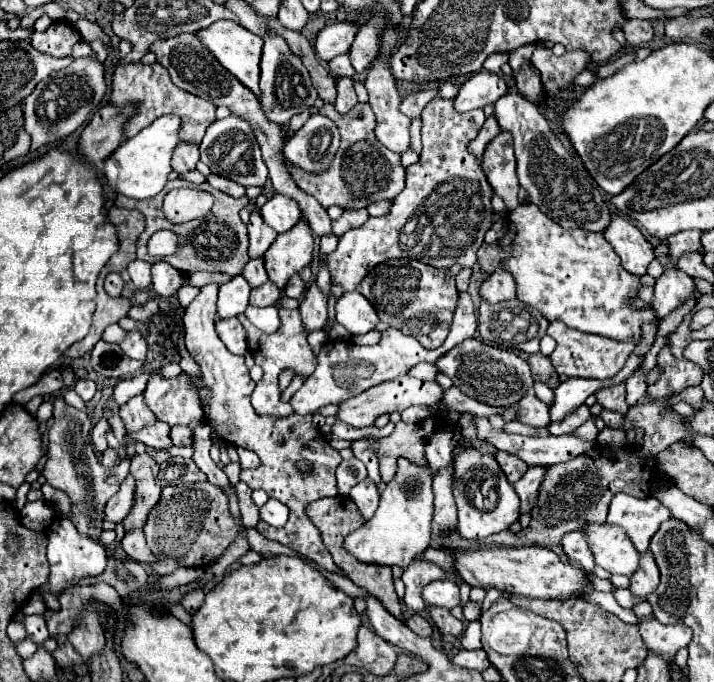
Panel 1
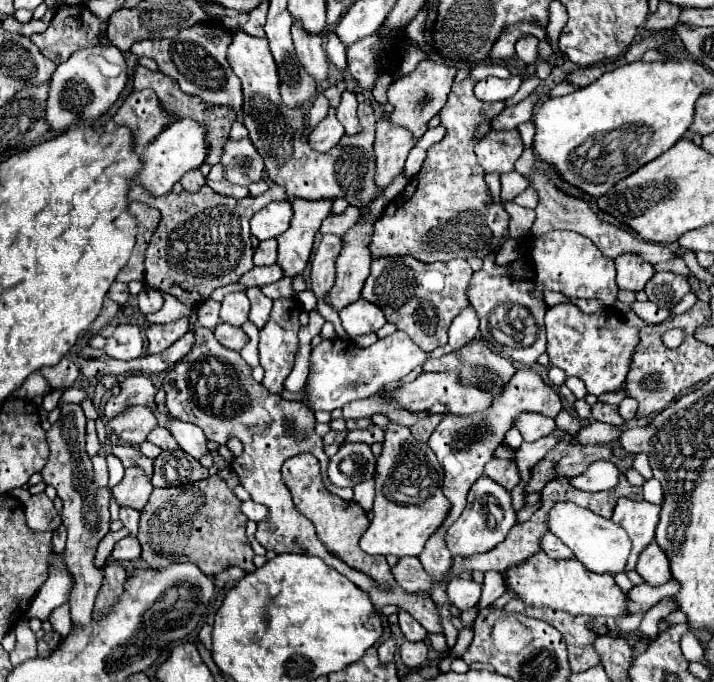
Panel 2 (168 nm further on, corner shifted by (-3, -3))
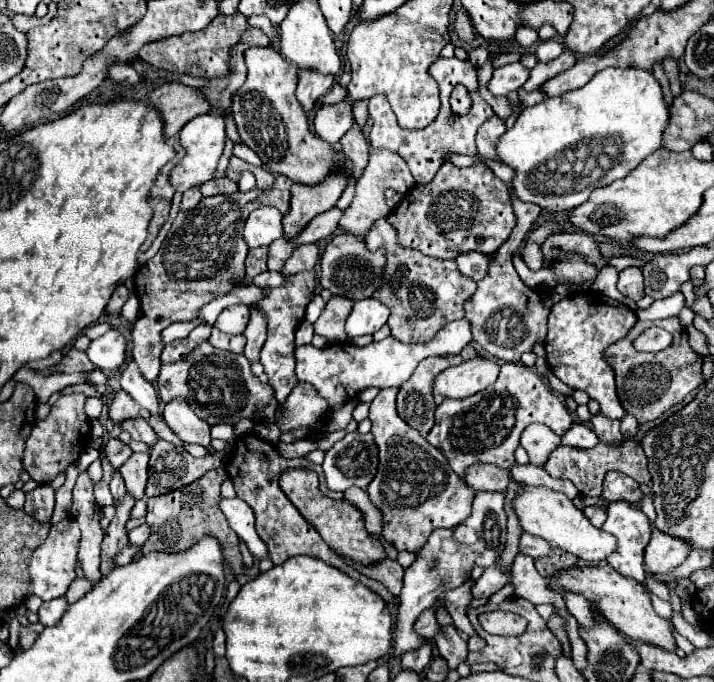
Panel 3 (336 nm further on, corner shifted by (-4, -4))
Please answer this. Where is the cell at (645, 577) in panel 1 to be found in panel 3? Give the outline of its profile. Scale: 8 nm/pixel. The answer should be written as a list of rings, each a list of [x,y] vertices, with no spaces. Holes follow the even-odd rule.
[[[653,529],[651,541],[645,547],[645,569],[653,575],[667,575],[687,559],[689,551],[691,547],[685,541]]]

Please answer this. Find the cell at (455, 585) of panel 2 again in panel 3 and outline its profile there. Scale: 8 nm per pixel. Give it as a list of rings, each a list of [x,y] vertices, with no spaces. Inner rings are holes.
[[[495,565],[487,567],[485,573],[477,581],[473,581],[471,597],[473,599],[485,599],[485,597],[493,595],[495,591],[499,591],[507,581],[509,581],[509,575],[503,569],[495,567]]]

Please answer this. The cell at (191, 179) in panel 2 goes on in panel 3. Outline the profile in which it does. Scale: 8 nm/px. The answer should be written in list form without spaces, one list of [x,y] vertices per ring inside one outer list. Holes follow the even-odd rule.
[[[191,187],[191,189],[187,189],[185,193],[183,193],[183,201],[181,201],[181,209],[193,209],[197,203],[199,203],[199,199],[201,199],[201,191],[199,191],[199,187]]]

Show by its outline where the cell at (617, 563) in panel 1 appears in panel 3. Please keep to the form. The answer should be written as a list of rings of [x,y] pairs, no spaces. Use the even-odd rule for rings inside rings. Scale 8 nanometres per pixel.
[[[525,485],[523,495],[519,499],[515,499],[515,511],[519,515],[523,531],[543,537],[553,547],[559,547],[559,549],[579,557],[585,563],[603,565],[603,563],[607,563],[607,557],[611,555],[611,551],[615,551],[615,547],[617,547],[617,539],[611,533],[595,527],[589,521],[589,517],[581,509],[577,509],[573,505],[573,501],[563,493],[549,491],[545,487],[527,487]]]

